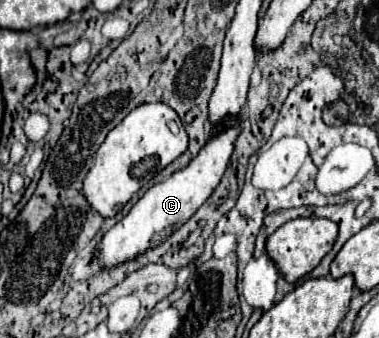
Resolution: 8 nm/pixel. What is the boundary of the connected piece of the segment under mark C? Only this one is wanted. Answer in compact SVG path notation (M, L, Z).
M228 119L226 127L230 127L218 137L208 139L208 143L202 147L196 159L190 161L188 167L176 171L166 181L148 189L144 197L130 209L130 213L102 237L96 249L96 265L100 269L114 269L126 261L134 261L134 257L146 253L148 249L154 249L154 245L162 245L162 241L166 241L170 233L180 229L198 211L198 207L210 197L226 171L226 165L234 151L234 141L240 133L238 123L238 119Z

